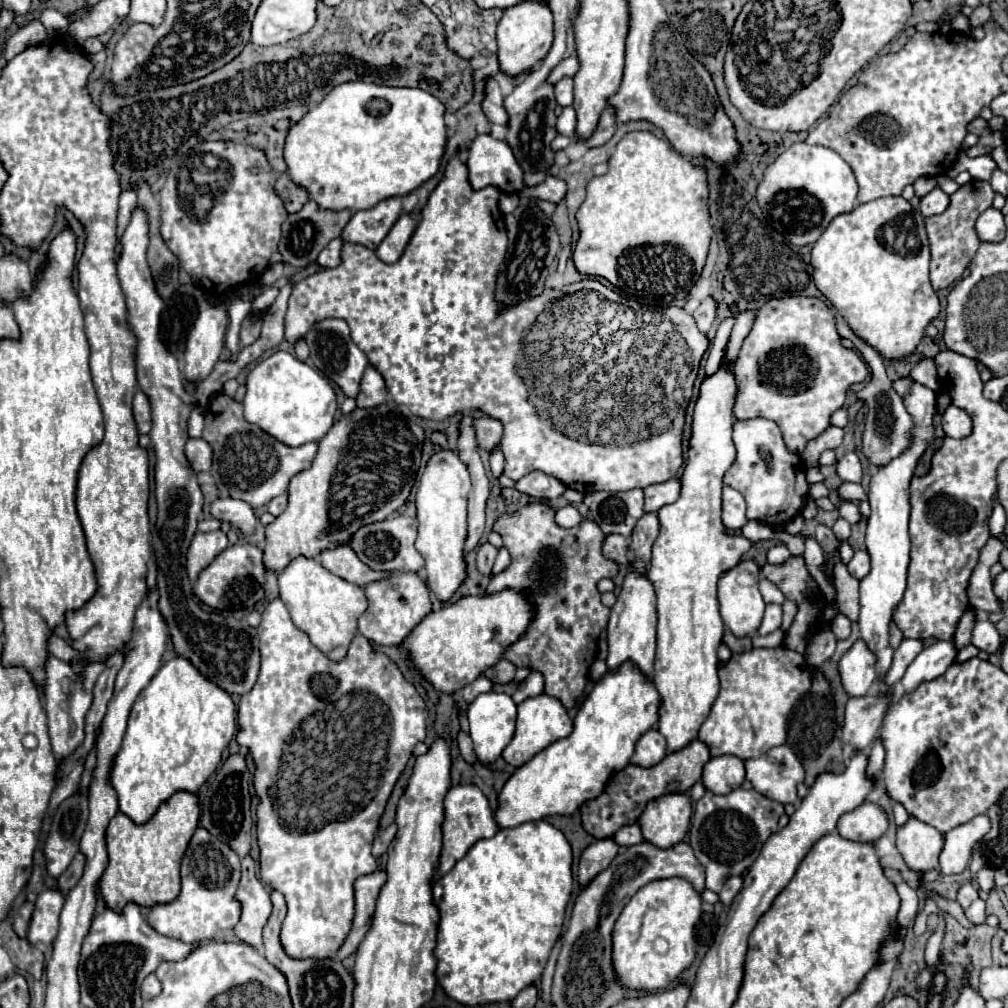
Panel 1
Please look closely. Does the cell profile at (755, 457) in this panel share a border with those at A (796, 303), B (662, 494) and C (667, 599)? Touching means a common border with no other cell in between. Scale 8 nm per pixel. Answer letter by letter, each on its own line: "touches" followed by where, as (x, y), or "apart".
A: touches (778, 428)
B: apart
C: touches (735, 452)

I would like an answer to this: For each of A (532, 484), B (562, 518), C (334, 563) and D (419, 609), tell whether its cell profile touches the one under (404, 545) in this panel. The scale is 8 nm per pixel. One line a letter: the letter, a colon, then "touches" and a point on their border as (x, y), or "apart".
A: apart
B: apart
C: touches (363, 562)
D: touches (403, 571)

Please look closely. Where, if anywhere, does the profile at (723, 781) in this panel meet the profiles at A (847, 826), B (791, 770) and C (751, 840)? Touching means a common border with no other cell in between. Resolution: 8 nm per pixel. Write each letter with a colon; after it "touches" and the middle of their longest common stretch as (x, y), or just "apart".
A: apart
B: touches (745, 770)
C: touches (722, 794)

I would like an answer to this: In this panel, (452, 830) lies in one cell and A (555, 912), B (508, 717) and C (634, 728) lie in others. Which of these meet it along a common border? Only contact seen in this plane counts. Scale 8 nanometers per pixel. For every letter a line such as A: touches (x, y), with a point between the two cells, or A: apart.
A: touches (466, 852)
B: apart
C: touches (496, 820)

